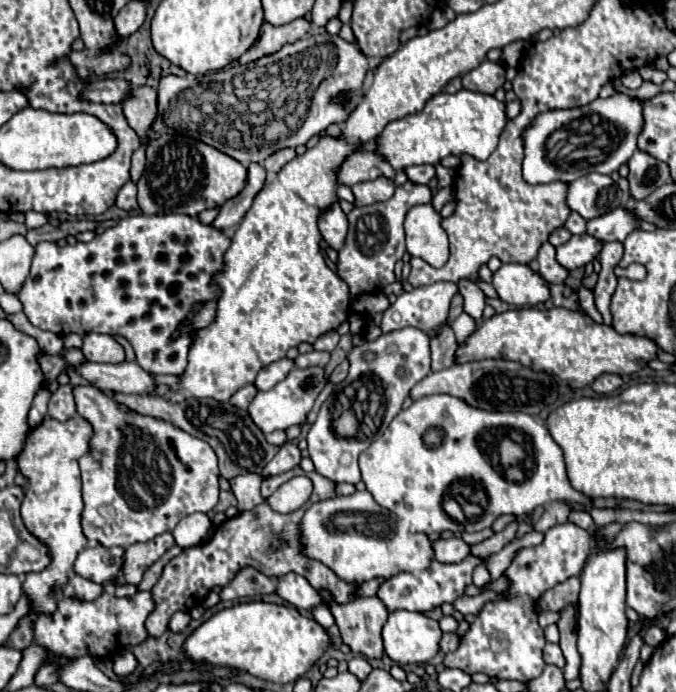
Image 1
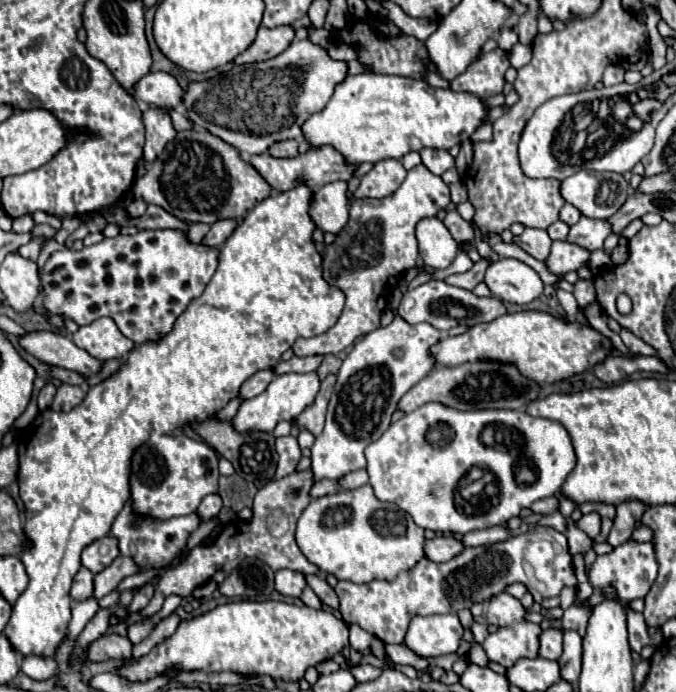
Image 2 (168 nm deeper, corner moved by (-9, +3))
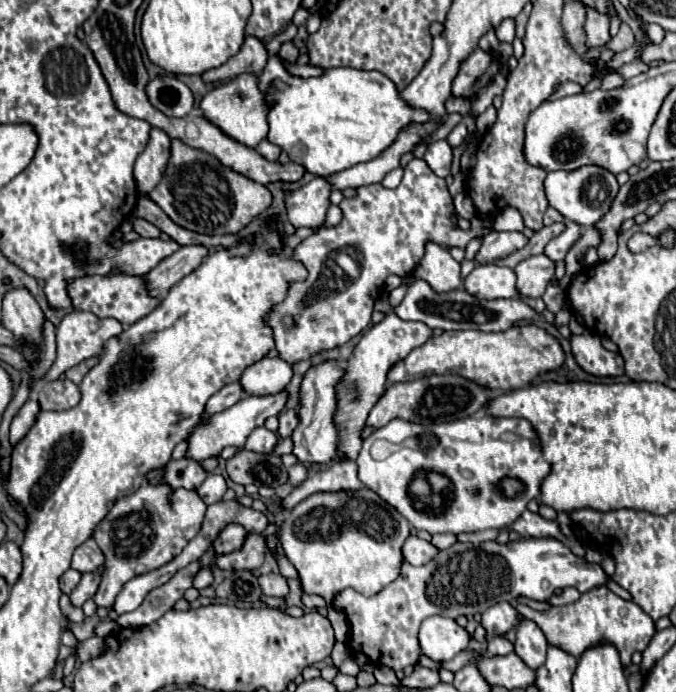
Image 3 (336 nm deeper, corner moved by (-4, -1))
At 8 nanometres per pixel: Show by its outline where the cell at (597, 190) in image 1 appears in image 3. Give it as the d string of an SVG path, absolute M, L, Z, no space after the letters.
M580 167L578 171L552 171L552 173L548 173L548 177L544 181L544 189L546 189L546 197L550 201L550 207L558 209L566 219L576 221L582 227L592 227L610 211L612 201L618 193L618 181L614 175L610 175L610 171L602 171L602 167Z

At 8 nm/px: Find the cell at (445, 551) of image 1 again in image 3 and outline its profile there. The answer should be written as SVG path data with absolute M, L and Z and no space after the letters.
M410 535L410 539L406 539L406 543L404 543L404 559L412 565L424 565L424 563L432 561L436 555L438 555L438 549L432 543L428 543L416 535Z

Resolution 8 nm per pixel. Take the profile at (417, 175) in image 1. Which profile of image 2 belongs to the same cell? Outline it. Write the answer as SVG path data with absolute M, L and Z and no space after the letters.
M421 151L421 159L423 165L435 175L443 175L447 169L455 167L455 159L449 151Z

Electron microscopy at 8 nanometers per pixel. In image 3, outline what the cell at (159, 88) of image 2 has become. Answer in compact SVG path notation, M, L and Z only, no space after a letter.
M174 75L154 77L146 85L148 101L168 117L186 117L194 111L194 97L190 89Z

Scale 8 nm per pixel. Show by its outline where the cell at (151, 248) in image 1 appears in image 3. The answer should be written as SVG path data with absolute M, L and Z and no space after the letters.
M116 265L108 273L94 273L94 275L76 275L68 279L68 297L72 301L74 311L90 311L96 317L112 317L122 325L134 325L148 313L152 313L162 299L150 295L150 285L144 275L126 275Z

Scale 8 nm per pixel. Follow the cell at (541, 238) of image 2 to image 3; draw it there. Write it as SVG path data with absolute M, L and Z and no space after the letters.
M492 231L484 237L482 247L480 247L474 261L476 263L492 263L500 257L506 257L506 255L522 249L526 243L528 243L528 237L524 233L518 233L518 231L512 231L512 233Z

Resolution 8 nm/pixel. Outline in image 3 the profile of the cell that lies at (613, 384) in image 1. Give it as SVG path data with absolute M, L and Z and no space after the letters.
M584 331L582 335L570 337L572 355L576 363L594 377L622 377L624 375L624 359L620 353L612 353L602 347L600 337Z

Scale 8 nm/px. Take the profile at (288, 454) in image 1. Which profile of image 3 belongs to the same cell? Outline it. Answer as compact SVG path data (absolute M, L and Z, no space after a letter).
M258 427L258 431L254 431L254 435L250 435L250 439L246 441L246 449L256 451L274 451L276 445L278 445L276 433L268 431L266 427Z

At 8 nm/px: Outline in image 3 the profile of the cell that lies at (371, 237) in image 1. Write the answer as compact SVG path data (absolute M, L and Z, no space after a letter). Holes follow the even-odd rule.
M412 159L398 189L386 189L382 185L364 185L356 189L356 195L340 203L344 219L336 227L320 227L318 233L304 239L294 249L294 259L302 261L308 269L304 283L294 283L290 295L270 315L270 327L274 327L276 349L286 363L298 363L310 359L320 351L336 349L362 333L370 321L374 303L380 297L388 275L410 275L424 255L424 243L434 241L438 245L466 247L472 239L483 238L492 228L485 228L482 219L474 219L468 230L457 225L457 213L444 179L436 177L422 159ZM338 251L348 253L360 265L360 277L348 281L342 289L322 287L316 293L316 283L322 275L326 259Z

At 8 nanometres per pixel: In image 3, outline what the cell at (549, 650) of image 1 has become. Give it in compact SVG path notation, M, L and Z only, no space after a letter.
M524 619L518 627L514 651L516 655L532 669L538 669L546 661L546 649L548 649L548 639L542 633L542 629L534 623Z

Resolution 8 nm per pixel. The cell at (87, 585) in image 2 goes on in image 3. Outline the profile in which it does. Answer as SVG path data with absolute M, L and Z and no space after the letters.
M68 569L64 575L62 575L62 579L60 579L60 589L62 589L62 593L66 593L66 595L70 595L72 593L72 589L80 583L80 573L78 571L74 571L74 569Z

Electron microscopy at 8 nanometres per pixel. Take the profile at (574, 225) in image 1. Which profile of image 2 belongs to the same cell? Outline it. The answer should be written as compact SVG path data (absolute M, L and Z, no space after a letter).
M565 203L565 205L561 207L561 211L559 211L559 219L565 221L567 225L575 225L575 223L579 221L579 217L581 217L579 209L575 209L575 207L569 205L569 203Z

